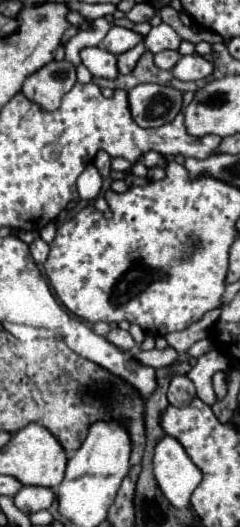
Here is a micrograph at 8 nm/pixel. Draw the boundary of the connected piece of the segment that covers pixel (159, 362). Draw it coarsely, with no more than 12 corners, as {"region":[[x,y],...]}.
{"region":[[174,347],[138,351],[142,365],[170,367],[178,359]]}

